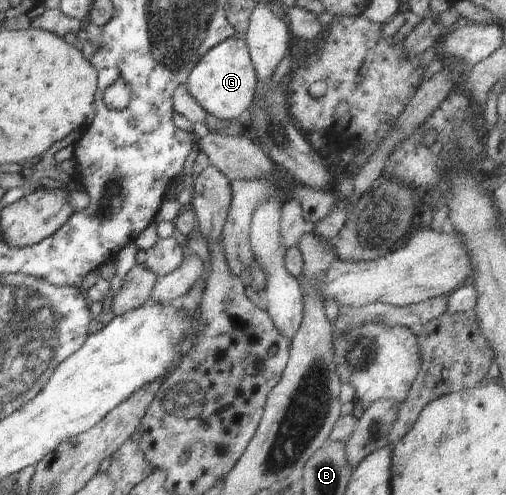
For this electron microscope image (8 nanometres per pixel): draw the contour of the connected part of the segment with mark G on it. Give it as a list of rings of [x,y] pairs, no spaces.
[[[229,38],[211,48],[195,64],[187,76],[185,88],[191,98],[203,108],[208,115],[219,120],[238,120],[245,110],[250,108],[257,88],[257,76],[251,56],[244,39]]]

